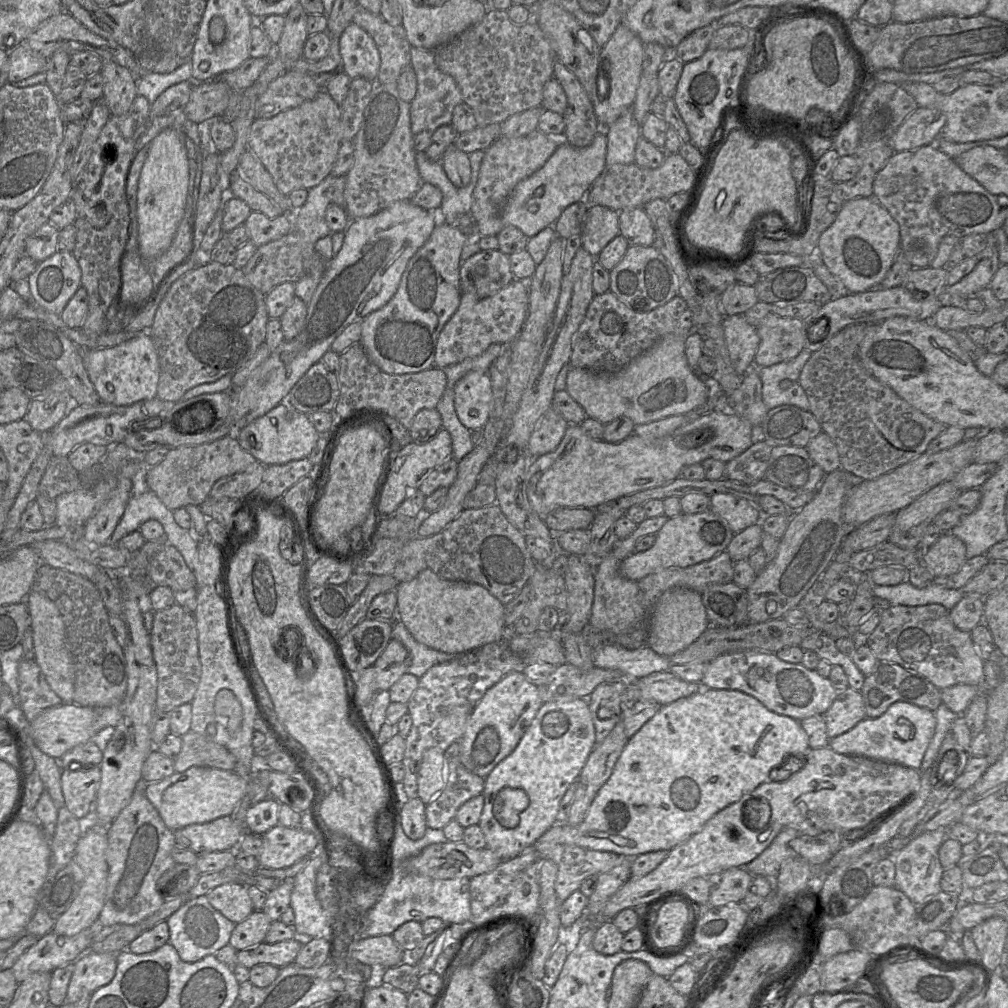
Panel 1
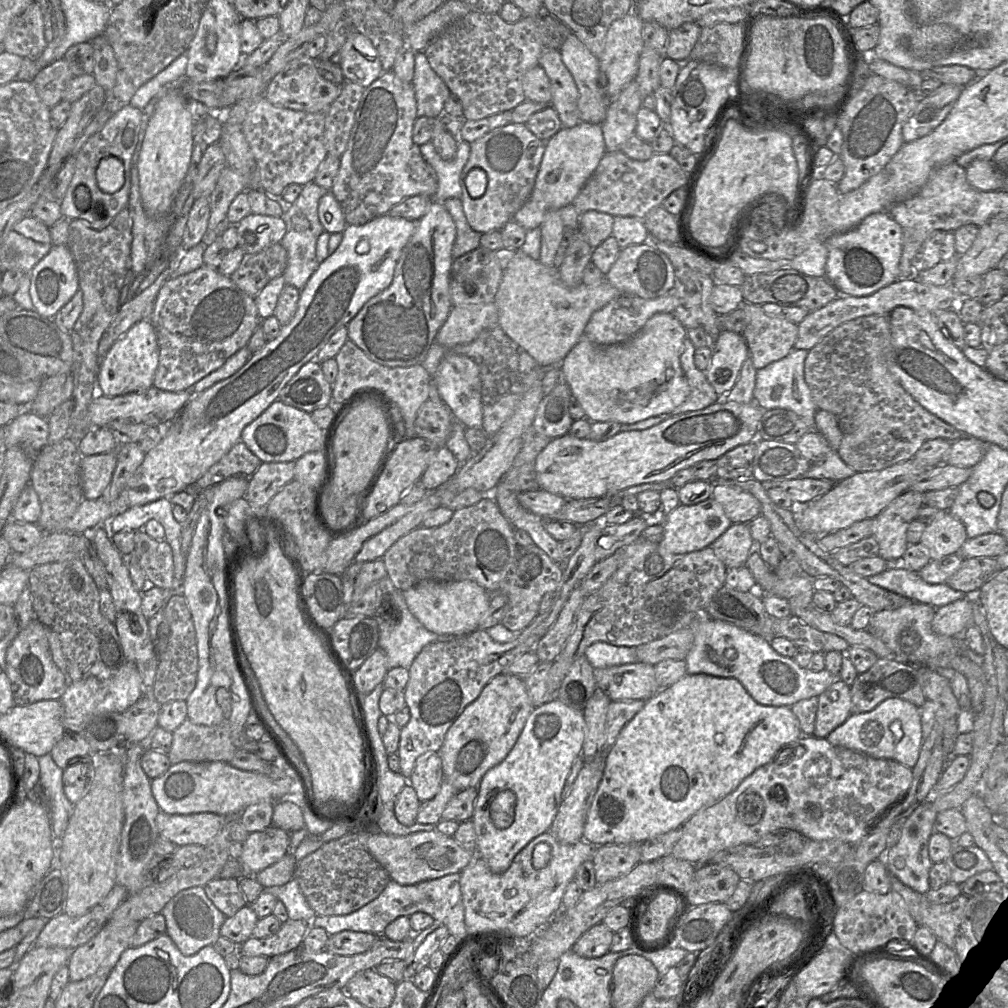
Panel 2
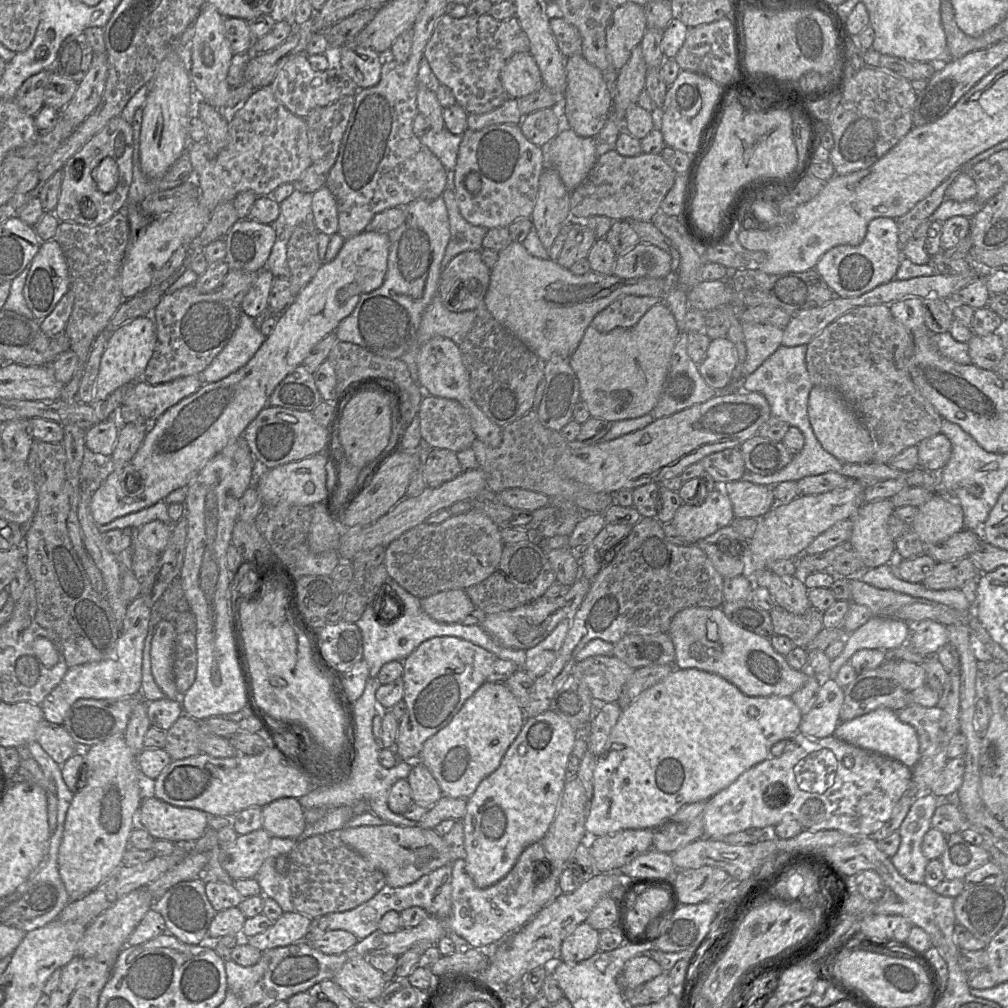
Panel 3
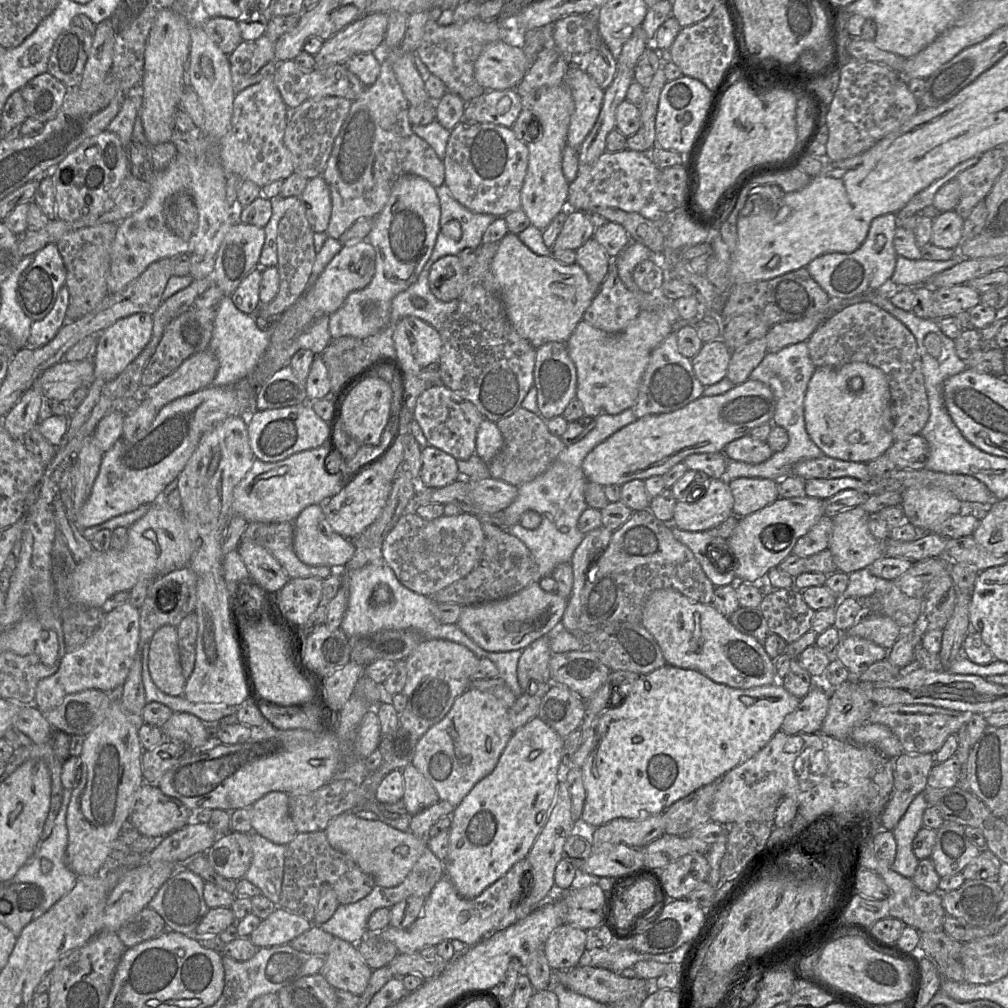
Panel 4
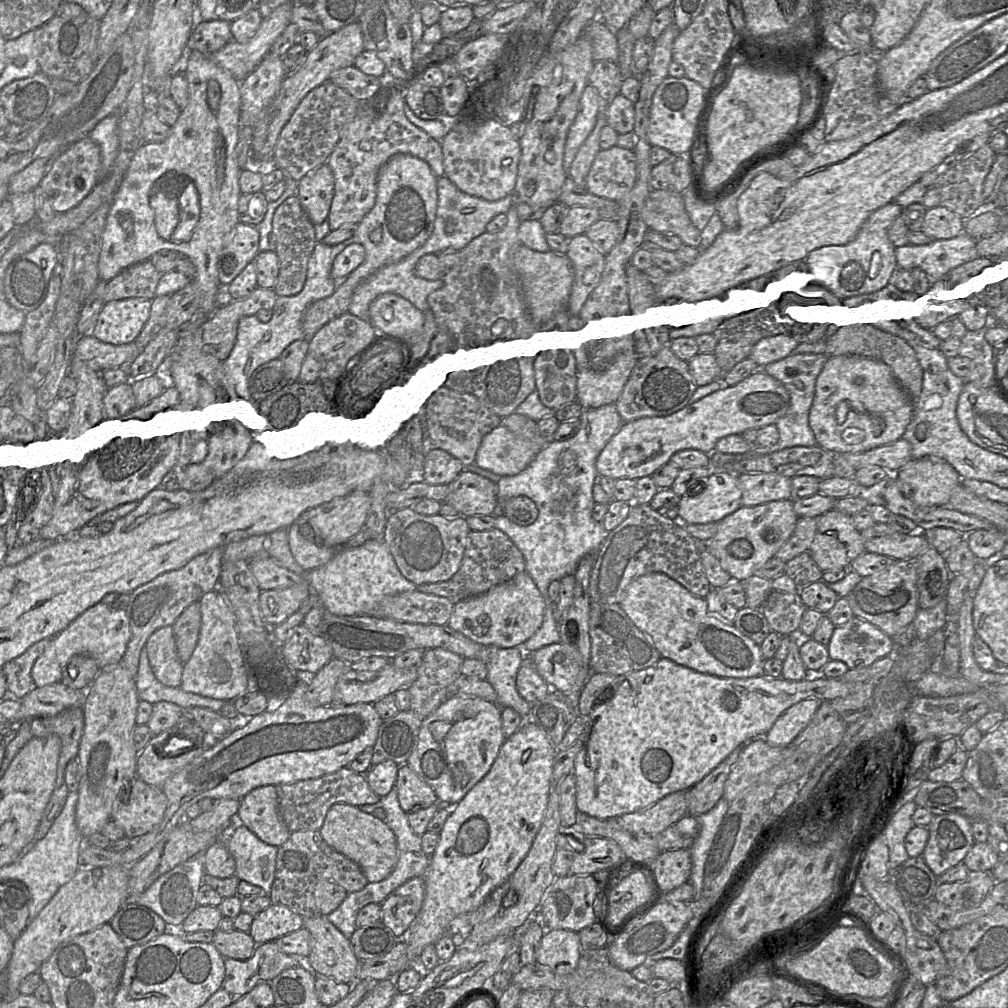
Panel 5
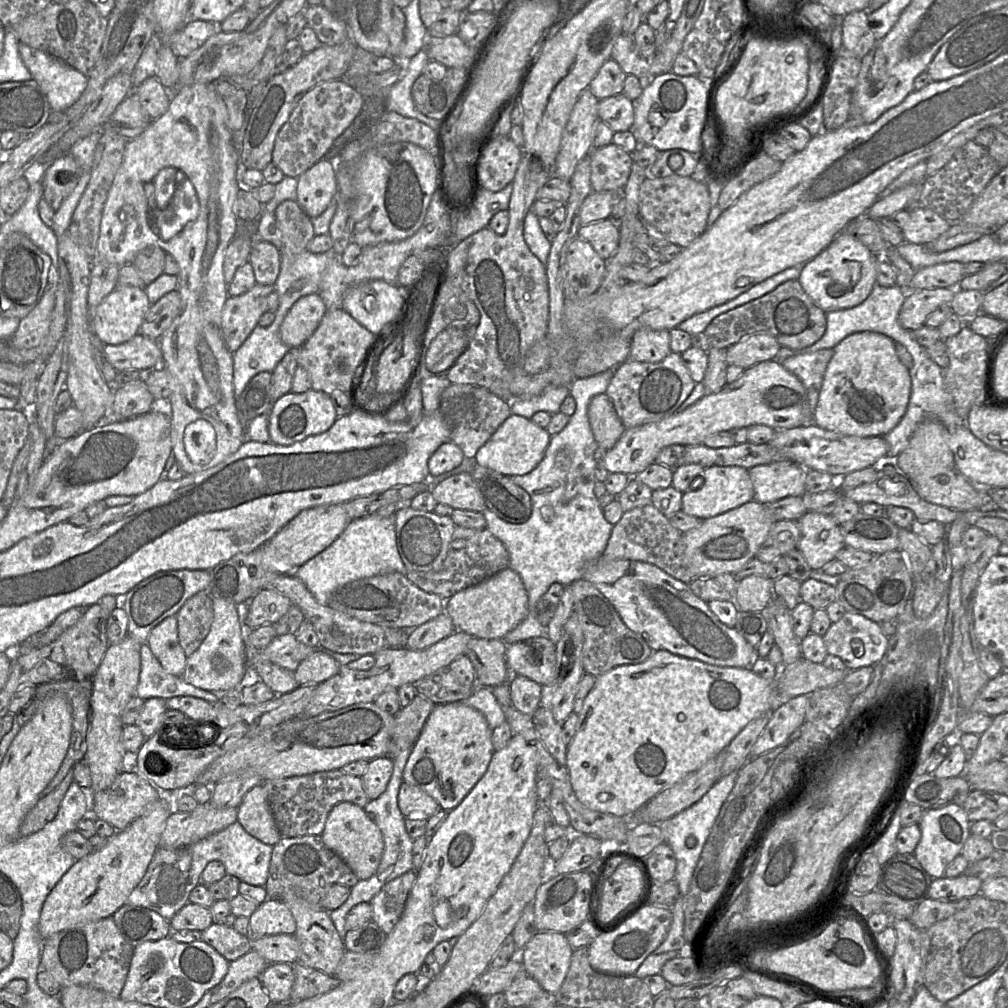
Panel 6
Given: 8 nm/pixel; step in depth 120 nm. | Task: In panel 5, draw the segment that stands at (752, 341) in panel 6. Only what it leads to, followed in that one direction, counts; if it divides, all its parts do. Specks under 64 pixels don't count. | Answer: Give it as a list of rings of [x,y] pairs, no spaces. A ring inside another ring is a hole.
[[[786,334],[767,336],[752,346],[749,357],[756,363],[757,367],[763,368],[768,363],[791,354],[797,345],[798,341]]]

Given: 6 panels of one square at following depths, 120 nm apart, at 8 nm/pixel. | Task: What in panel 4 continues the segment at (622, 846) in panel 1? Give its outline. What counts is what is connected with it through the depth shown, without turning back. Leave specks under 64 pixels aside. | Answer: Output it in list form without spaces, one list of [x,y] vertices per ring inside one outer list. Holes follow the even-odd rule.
[[[668,664],[646,675],[640,675],[633,683],[626,701],[621,707],[604,710],[598,715],[593,747],[581,766],[586,792],[581,820],[597,828],[615,818],[640,819],[663,813],[679,799],[706,784],[714,782],[734,767],[753,757],[780,730],[785,716],[793,712],[800,701],[801,699],[788,692],[778,679],[777,682],[770,685],[748,689],[733,688],[717,683],[696,670],[678,668]]]

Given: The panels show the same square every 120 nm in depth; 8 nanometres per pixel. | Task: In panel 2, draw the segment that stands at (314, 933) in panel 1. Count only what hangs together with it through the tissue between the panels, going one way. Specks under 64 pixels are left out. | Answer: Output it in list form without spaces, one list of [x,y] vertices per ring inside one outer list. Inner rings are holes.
[[[294,878],[283,886],[274,886],[264,890],[274,895],[278,901],[284,904],[290,920],[304,921],[311,924],[317,916],[307,903],[300,891],[297,880]]]

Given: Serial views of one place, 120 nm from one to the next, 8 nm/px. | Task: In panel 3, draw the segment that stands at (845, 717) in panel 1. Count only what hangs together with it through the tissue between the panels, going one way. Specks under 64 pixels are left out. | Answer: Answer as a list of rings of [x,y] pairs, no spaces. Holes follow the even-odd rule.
[[[833,678],[821,682],[817,699],[812,709],[802,715],[799,732],[807,737],[824,738],[834,735],[840,721],[844,691]]]

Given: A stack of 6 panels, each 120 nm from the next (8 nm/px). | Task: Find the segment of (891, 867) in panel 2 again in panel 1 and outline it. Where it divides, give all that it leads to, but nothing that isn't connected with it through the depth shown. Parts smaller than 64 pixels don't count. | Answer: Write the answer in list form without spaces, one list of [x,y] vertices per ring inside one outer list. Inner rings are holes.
[[[946,830],[926,832],[915,837],[896,854],[887,856],[893,857],[895,863],[894,887],[902,891],[914,905],[920,905],[928,897],[936,895],[941,891],[940,881],[944,868],[940,863],[938,851],[946,837]]]

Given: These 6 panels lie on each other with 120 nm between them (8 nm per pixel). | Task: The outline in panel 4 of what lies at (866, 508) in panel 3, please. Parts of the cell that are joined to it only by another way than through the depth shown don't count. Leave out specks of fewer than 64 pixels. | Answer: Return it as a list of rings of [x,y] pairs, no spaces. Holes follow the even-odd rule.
[[[861,506],[842,510],[832,517],[833,533],[828,550],[833,556],[838,571],[850,574],[865,569],[885,555],[883,542],[874,537],[869,529],[868,517],[869,514]]]

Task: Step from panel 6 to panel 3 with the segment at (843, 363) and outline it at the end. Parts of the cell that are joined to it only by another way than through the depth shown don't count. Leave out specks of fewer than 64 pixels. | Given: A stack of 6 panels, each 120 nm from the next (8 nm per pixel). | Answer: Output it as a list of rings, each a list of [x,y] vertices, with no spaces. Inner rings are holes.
[[[813,384],[808,398],[808,418],[813,433],[823,449],[843,464],[872,462],[873,444],[871,436],[839,394]]]

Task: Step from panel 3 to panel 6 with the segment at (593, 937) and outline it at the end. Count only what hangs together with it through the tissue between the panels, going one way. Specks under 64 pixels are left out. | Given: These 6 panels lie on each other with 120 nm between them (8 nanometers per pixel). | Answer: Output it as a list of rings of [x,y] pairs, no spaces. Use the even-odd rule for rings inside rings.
[[[537,932],[523,948],[522,966],[543,990],[555,995],[567,976],[573,951],[565,934]]]

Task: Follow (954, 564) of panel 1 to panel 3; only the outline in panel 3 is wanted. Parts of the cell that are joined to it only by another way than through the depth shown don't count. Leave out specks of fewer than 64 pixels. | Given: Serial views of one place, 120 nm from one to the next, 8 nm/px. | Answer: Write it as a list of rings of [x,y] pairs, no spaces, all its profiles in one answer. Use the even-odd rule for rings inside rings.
[[[934,494],[918,507],[909,527],[924,545],[937,544],[964,529],[963,511],[946,496]]]

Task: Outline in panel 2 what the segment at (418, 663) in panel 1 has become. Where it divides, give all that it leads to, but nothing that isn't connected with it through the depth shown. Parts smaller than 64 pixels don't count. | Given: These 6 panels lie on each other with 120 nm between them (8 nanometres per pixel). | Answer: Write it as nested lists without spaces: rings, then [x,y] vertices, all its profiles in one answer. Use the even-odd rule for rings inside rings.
[[[395,586],[390,597],[390,605],[395,605],[395,609],[386,615],[387,621],[381,618],[381,616],[376,616],[376,618],[379,618],[378,648],[381,648],[385,652],[389,670],[396,667],[409,669],[416,656],[427,644],[438,641],[451,641],[458,637],[452,634],[436,634],[426,629],[410,612],[403,595],[403,591],[397,589]]]

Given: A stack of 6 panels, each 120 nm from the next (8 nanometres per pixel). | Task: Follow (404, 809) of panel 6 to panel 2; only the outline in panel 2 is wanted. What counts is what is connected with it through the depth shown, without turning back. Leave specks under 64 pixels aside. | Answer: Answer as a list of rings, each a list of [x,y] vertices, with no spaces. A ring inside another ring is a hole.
[[[427,752],[418,758],[409,778],[409,784],[415,789],[422,803],[437,795],[444,780],[442,760],[439,753]]]

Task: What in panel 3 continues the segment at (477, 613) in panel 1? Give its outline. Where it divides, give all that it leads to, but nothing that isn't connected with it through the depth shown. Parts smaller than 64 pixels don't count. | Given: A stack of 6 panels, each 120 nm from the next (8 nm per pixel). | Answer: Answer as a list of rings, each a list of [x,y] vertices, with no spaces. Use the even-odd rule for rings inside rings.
[[[465,589],[446,590],[420,598],[420,604],[431,618],[442,623],[461,623],[476,608]]]

